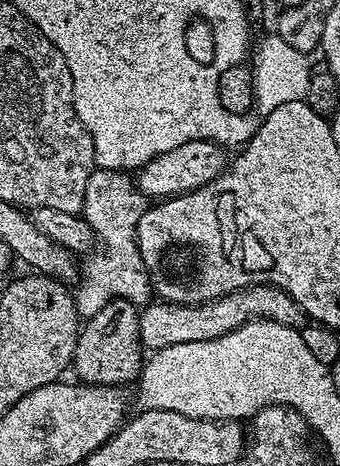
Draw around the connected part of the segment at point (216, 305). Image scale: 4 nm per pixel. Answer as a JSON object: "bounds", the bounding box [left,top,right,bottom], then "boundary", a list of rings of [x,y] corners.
{"bounds":[138,284,300,350],"boundary":[[[251,284],[249,288],[241,288],[239,292],[233,292],[227,296],[222,296],[219,300],[209,300],[206,304],[167,304],[165,302],[151,302],[146,307],[143,307],[138,314],[138,333],[142,339],[143,349],[157,350],[160,348],[167,348],[168,346],[176,346],[180,342],[204,342],[205,340],[211,340],[212,338],[218,338],[224,334],[228,334],[233,328],[239,328],[241,324],[245,324],[248,320],[275,320],[281,324],[289,324],[291,326],[297,325],[300,317],[300,309],[298,303],[291,298],[284,290],[275,288],[273,284]]]}

